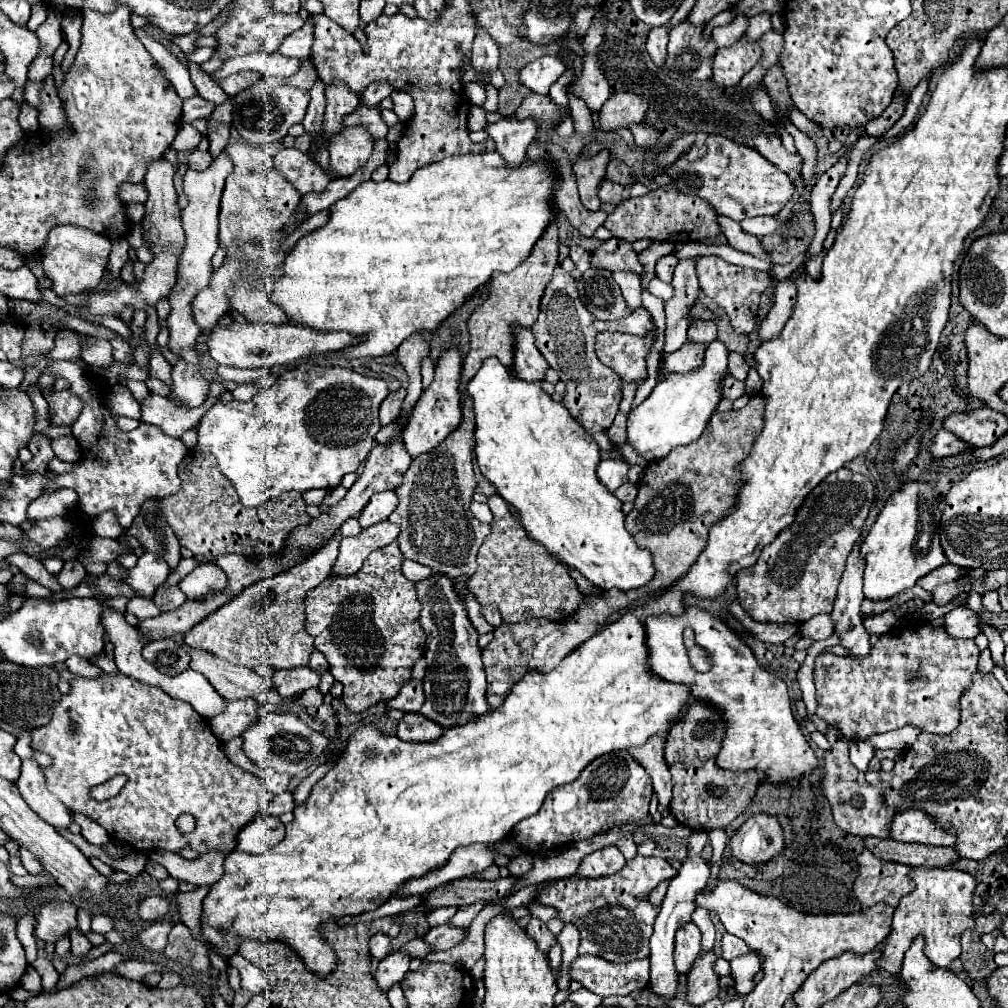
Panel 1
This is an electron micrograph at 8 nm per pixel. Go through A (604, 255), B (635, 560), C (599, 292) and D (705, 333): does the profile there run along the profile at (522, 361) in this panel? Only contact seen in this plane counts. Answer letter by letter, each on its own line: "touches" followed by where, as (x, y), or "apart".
A: apart
B: touches (524, 378)
C: apart
D: apart

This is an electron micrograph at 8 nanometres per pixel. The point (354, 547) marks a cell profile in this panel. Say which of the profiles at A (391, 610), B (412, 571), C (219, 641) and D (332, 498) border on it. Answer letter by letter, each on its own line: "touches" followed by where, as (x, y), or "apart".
A: touches (363, 562)
B: apart
C: touches (336, 557)
D: apart

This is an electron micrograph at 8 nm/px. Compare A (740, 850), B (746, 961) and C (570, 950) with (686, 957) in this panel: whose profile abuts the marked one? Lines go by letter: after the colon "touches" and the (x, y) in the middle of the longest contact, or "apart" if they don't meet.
A: apart
B: apart
C: apart

